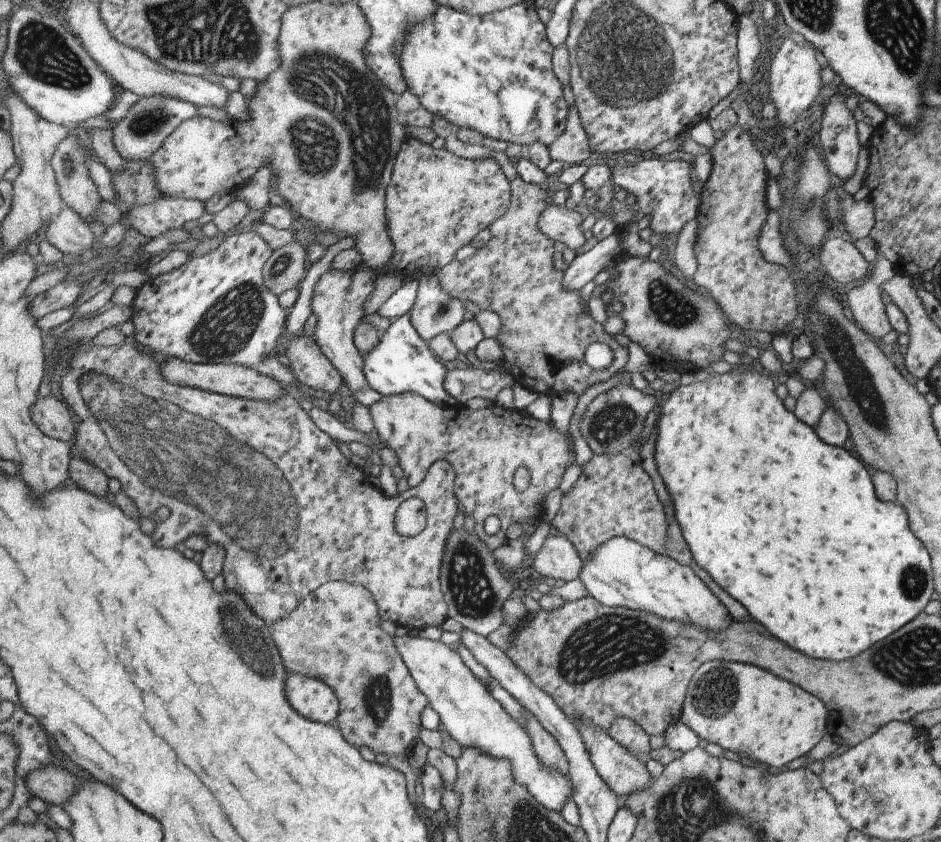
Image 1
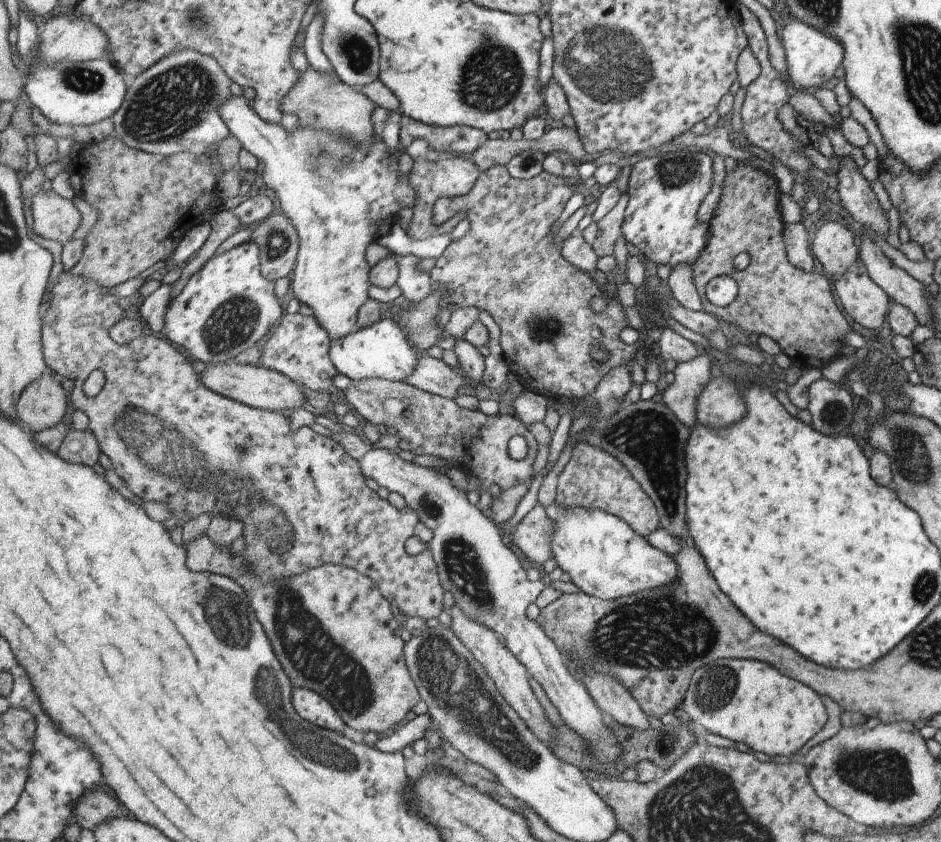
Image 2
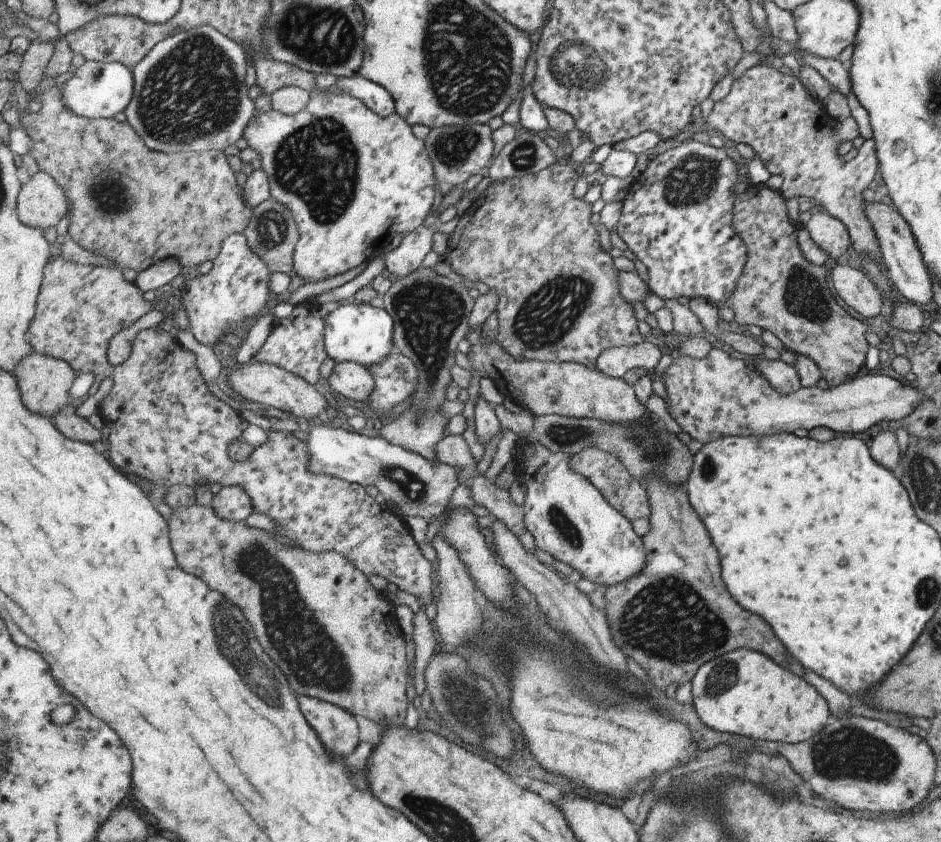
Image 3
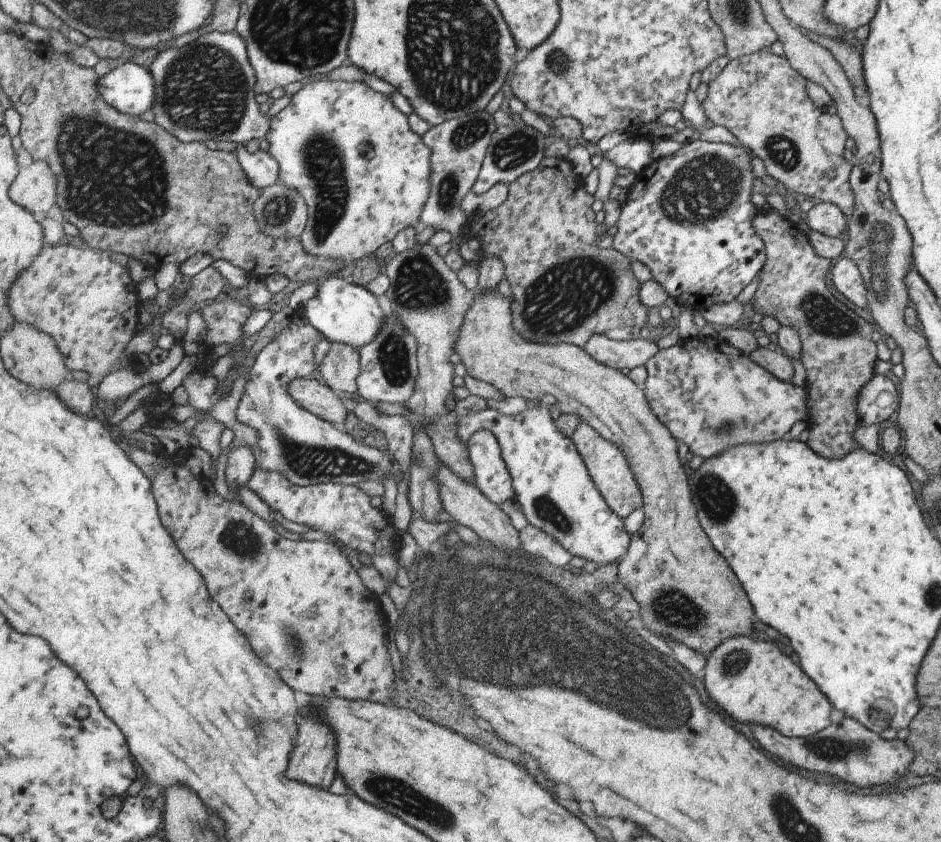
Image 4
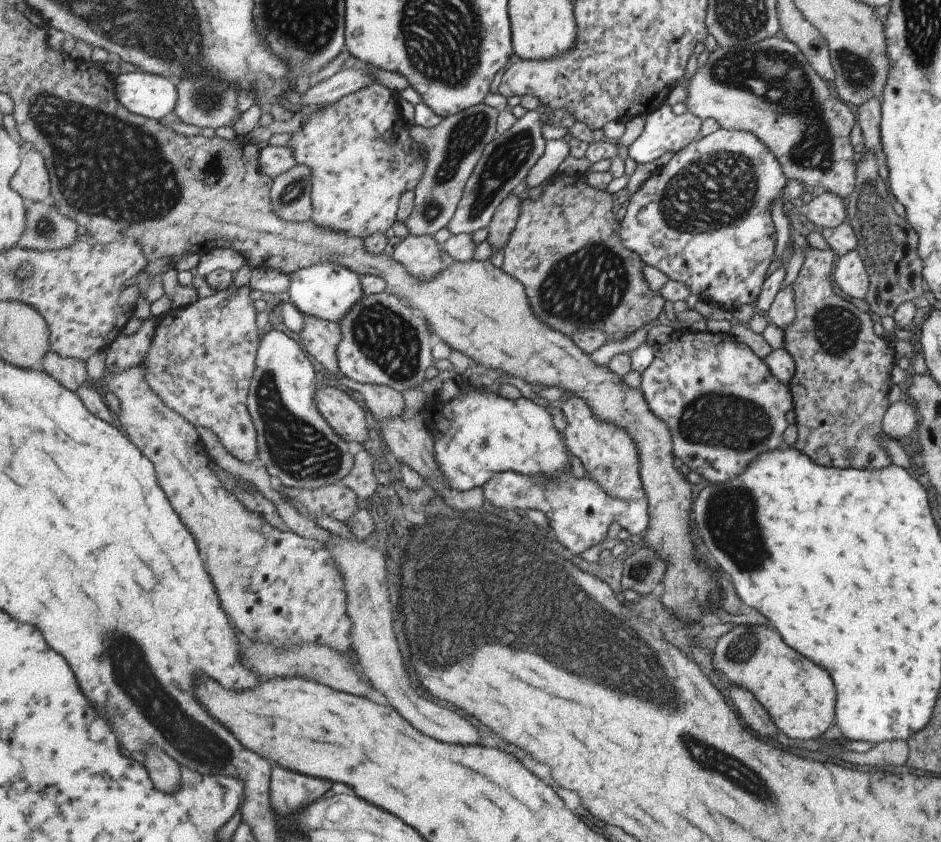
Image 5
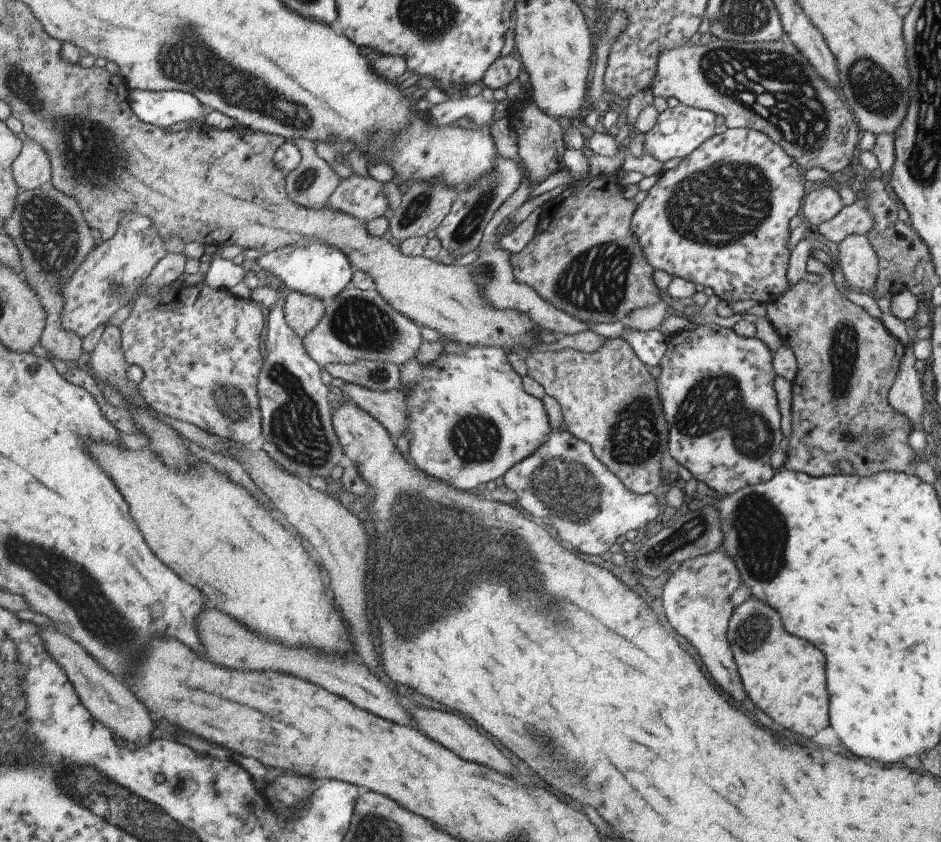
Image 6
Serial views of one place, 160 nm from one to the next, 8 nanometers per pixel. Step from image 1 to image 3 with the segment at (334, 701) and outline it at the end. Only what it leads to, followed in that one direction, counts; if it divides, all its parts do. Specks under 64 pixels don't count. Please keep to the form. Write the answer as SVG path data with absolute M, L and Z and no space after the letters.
M299 695L301 710L319 732L333 756L349 756L359 744L359 724L353 713L317 697Z

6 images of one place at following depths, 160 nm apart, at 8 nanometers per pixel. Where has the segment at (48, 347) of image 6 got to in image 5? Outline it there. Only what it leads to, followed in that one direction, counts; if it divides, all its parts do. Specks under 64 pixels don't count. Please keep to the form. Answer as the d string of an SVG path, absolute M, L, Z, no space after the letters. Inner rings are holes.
M52 201L33 203L28 210L28 227L17 248L48 251L71 247L77 242L79 225L65 216ZM53 350L45 357L42 368L59 384L77 394L87 382L87 368L83 361L61 356Z

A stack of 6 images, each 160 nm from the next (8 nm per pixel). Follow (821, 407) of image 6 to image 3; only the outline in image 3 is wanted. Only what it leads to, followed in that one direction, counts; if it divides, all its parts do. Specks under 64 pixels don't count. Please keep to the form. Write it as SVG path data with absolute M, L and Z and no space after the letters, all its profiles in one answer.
M751 184L732 200L731 226L736 237L746 248L746 259L741 274L736 278L736 286L732 293L719 307L725 306L733 310L733 321L737 324L755 324L761 330L769 330L781 342L782 346L795 354L811 359L822 378L829 387L837 386L862 372L864 354L869 345L865 340L868 328L865 323L851 317L831 295L825 281L825 270L828 265L814 265L805 260L796 243L797 229L787 217L784 198L765 184Z

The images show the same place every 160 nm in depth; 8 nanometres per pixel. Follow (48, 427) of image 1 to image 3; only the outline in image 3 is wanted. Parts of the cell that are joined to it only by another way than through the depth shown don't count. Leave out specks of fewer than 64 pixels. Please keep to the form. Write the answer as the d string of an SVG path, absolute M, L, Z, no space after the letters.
M34 350L29 358L25 358L17 366L15 374L21 384L21 392L25 392L25 404L29 404L29 408L33 408L33 412L37 412L41 416L55 416L73 399L71 386L75 384L78 373L68 362L48 357Z

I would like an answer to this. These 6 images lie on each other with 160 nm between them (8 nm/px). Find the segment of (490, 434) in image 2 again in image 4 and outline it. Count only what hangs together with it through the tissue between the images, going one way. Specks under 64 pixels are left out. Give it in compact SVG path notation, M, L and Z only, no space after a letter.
M331 343L319 371L325 384L336 393L348 392L358 397L361 369L359 350L345 343Z

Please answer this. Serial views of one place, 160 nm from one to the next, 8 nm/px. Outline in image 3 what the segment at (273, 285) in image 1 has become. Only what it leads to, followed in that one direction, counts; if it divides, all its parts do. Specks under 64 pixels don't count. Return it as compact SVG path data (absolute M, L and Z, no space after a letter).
M275 197L254 208L249 226L244 230L252 249L268 264L273 273L288 273L294 270L294 254L300 239L297 221L291 210Z

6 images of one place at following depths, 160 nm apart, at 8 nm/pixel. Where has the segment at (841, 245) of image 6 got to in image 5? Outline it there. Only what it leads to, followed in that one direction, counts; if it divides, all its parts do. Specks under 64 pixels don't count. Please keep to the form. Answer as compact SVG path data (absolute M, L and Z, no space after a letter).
M852 249L837 259L835 268L832 268L833 282L837 288L855 300L863 300L868 291L868 276L860 254Z

